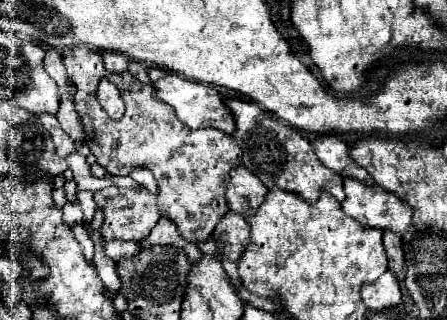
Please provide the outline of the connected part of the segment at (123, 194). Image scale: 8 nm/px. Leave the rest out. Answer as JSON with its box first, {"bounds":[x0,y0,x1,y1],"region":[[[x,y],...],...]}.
{"bounds":[94,187,160,241],"region":[[[106,187],[94,193],[96,205],[104,211],[104,225],[102,235],[106,241],[140,241],[150,233],[150,229],[158,223],[160,213],[156,205],[156,195],[148,193],[146,189],[124,189],[124,187]]]}

